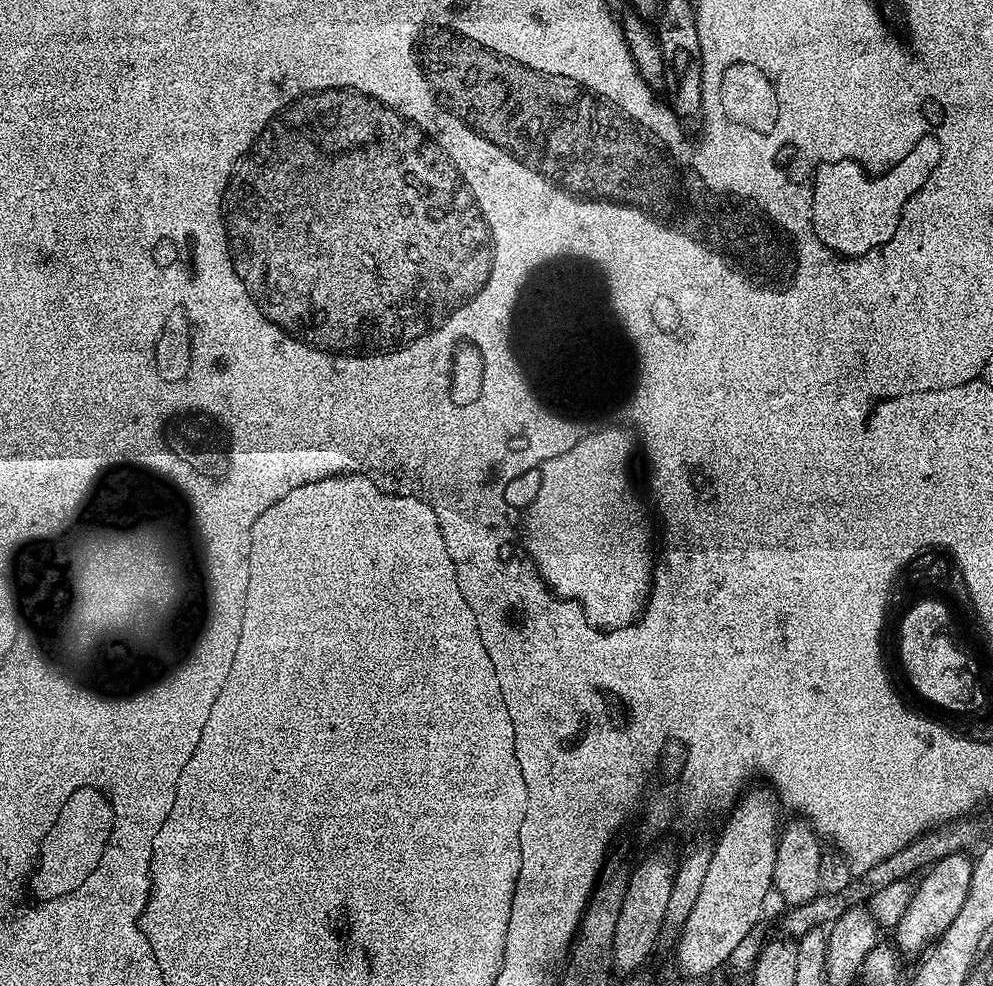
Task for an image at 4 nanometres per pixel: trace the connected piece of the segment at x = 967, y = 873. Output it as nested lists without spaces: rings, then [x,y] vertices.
[[[952,852],[927,869],[923,875],[925,877],[920,884],[918,882],[918,887],[910,898],[910,906],[906,906],[906,914],[902,914],[894,932],[901,953],[923,953],[948,929],[950,922],[954,922],[958,910],[962,910],[962,902],[966,902],[966,893],[970,890],[973,861],[966,857],[964,852]]]

